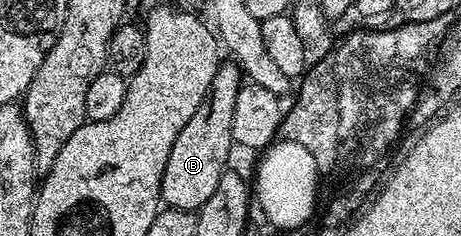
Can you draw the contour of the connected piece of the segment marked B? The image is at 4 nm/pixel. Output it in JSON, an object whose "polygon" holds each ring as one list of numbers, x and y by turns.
{"polygon":[[223,61,216,76,212,76,206,101,196,108,196,112,192,112,192,120,180,128,180,136,176,136,172,152,168,152,168,164,162,177,162,200,169,209,197,212,206,203,208,196,216,192,220,176,228,169,230,148,235,145,232,116,236,113,236,100,243,85,244,73,238,62]]}

